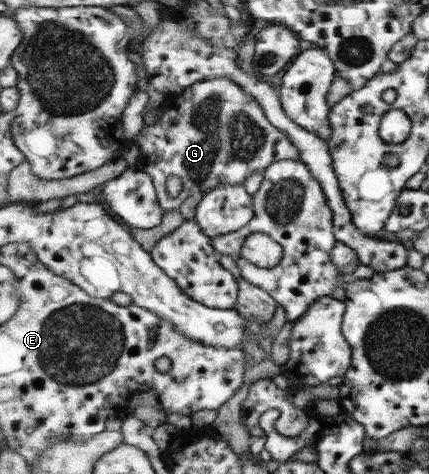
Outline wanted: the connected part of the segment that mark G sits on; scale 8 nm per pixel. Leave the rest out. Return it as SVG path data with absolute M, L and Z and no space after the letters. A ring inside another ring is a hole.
M230 77L197 82L179 96L166 100L167 111L162 111L159 121L143 126L143 135L136 142L140 158L135 165L136 170L147 172L153 178L166 213L180 210L190 196L210 193L222 184L243 184L273 162L301 160L299 148L285 132L272 126L261 102ZM170 176L181 178L183 190L176 198L170 198L166 192Z

